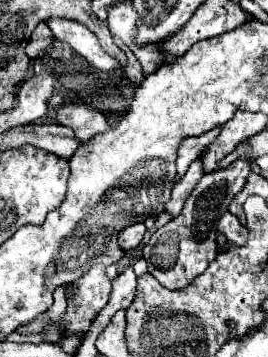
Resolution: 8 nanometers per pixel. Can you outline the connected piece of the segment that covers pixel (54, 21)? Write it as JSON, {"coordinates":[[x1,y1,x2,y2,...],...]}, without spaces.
{"coordinates":[[46,18,44,22,48,24,48,28,58,40,68,42,80,56,84,56,98,70,110,72,118,68,118,60,102,52,100,42,96,42,94,34,86,26,80,26,80,22,72,22,64,18]]}

